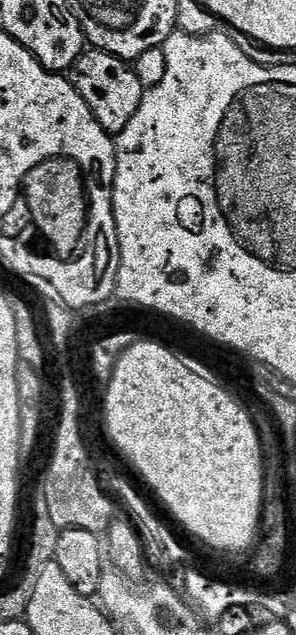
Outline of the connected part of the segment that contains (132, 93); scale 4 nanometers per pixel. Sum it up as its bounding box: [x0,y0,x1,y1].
[70,48,146,135]

